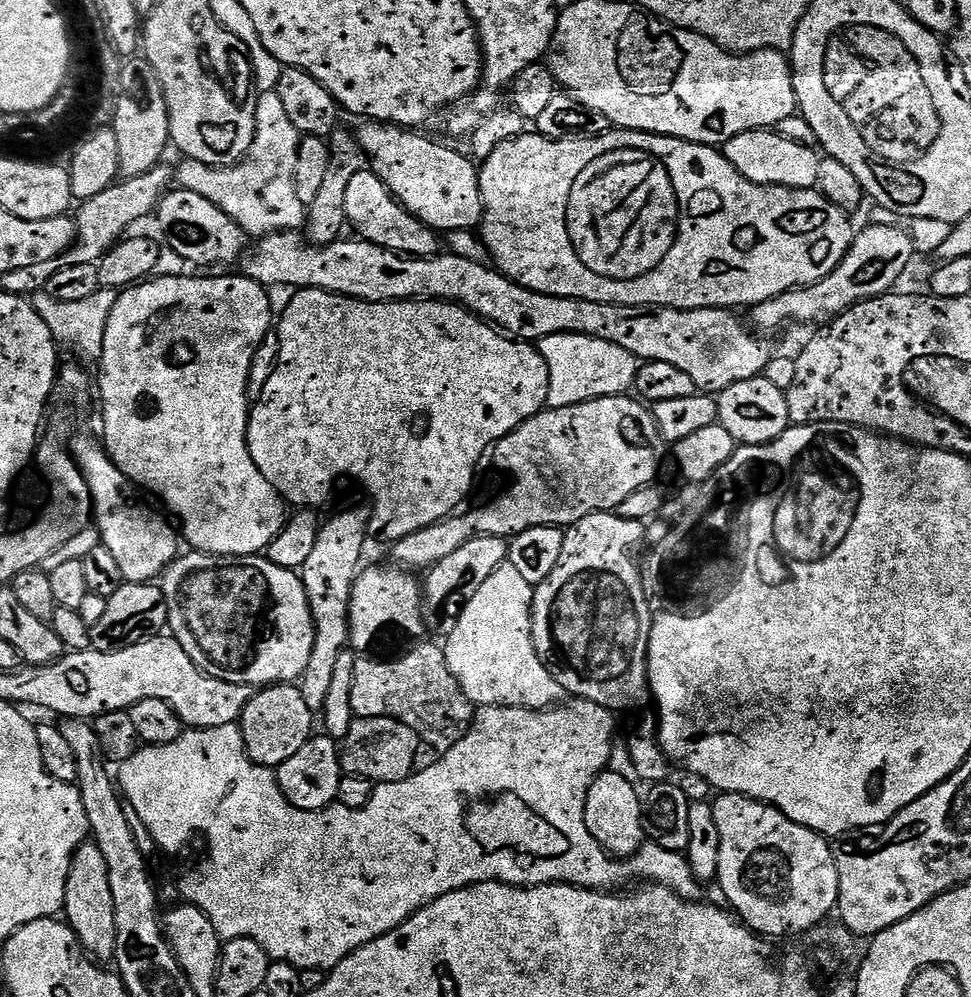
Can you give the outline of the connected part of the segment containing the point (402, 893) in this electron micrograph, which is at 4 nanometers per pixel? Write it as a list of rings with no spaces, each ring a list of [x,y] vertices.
[[[573,699],[563,706],[553,706],[545,711],[481,707],[475,713],[472,726],[466,735],[451,750],[443,753],[437,759],[440,760],[437,764],[432,764],[429,768],[421,767],[402,782],[375,785],[370,802],[362,810],[350,810],[341,804],[323,808],[321,812],[303,812],[295,808],[282,794],[275,771],[249,760],[247,752],[244,751],[244,735],[239,723],[203,730],[184,730],[179,738],[169,744],[137,747],[133,755],[119,765],[118,788],[123,799],[132,804],[134,810],[146,814],[149,832],[161,853],[176,852],[183,844],[190,843],[195,836],[204,835],[208,839],[208,857],[184,881],[179,881],[178,887],[187,903],[193,904],[206,914],[206,918],[210,918],[210,923],[213,924],[214,930],[218,930],[221,941],[246,938],[258,942],[258,946],[262,946],[262,950],[266,950],[266,954],[273,961],[285,960],[301,970],[331,970],[339,966],[350,953],[357,952],[362,946],[374,942],[379,936],[385,936],[390,930],[406,922],[419,908],[425,908],[430,902],[454,890],[468,888],[472,884],[495,882],[510,884],[514,888],[537,888],[539,884],[572,884],[575,888],[610,892],[623,889],[628,886],[623,884],[628,884],[631,880],[640,880],[636,882],[661,884],[663,888],[677,892],[685,900],[699,901],[702,884],[690,870],[684,852],[667,852],[655,846],[645,846],[635,856],[623,860],[608,855],[590,834],[590,830],[586,830],[586,798],[592,781],[609,767],[608,759],[612,756],[612,735],[616,732],[616,720],[617,717],[609,708],[603,708],[589,700]]]

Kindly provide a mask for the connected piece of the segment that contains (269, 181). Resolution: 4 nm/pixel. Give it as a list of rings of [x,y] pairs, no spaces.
[[[276,92],[259,93],[255,101],[254,142],[239,163],[231,168],[214,168],[186,158],[176,169],[174,178],[179,187],[201,195],[234,218],[249,236],[263,238],[301,229],[307,219],[307,209],[294,187],[300,131],[290,121]]]

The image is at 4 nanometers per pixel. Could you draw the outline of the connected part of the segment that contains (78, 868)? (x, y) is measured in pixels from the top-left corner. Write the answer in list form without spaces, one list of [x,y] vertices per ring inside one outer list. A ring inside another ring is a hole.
[[[94,842],[81,844],[70,862],[62,916],[89,956],[100,962],[108,962],[115,957],[114,894],[110,894],[110,874],[106,870],[106,858],[102,858],[102,850],[98,850]]]

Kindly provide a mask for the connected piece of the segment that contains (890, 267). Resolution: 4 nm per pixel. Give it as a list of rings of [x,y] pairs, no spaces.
[[[869,223],[867,227],[855,233],[844,260],[826,279],[809,284],[807,288],[783,292],[755,305],[750,312],[751,327],[757,333],[765,334],[764,332],[780,332],[792,323],[824,326],[851,310],[855,304],[872,300],[876,296],[886,296],[893,291],[899,285],[896,283],[903,278],[904,271],[911,266],[912,256],[917,255],[914,242],[896,226]]]

